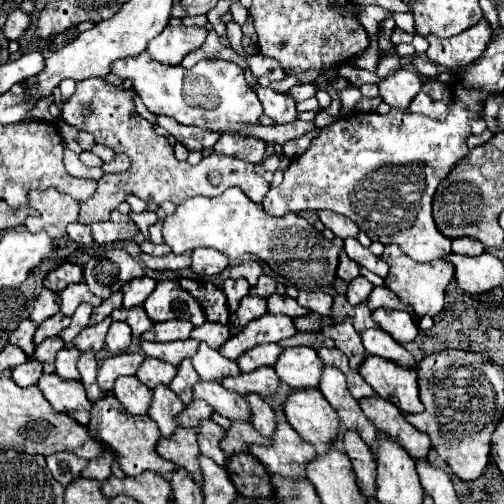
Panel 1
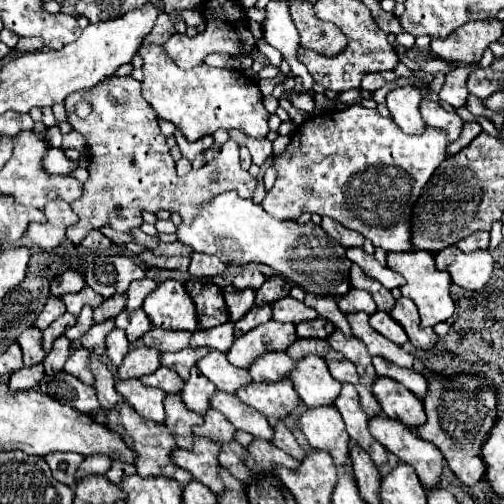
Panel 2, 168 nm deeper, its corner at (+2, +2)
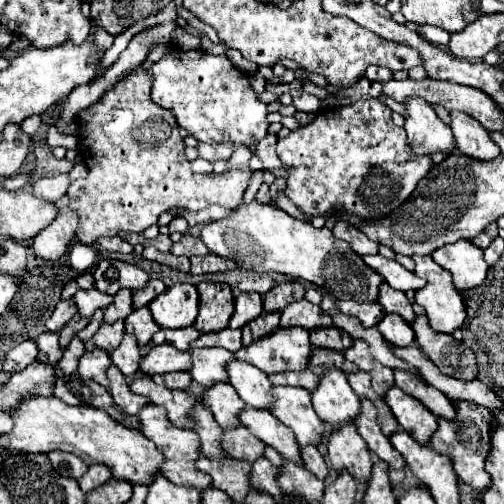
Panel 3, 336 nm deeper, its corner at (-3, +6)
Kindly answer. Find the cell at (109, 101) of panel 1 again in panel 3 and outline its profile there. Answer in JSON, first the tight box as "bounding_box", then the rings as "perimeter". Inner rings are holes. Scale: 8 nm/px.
{"bounding_box":[66,68,252,244],"perimeter":[[[136,68],[130,76],[126,76],[124,80],[120,80],[110,92],[106,92],[94,106],[86,108],[84,112],[80,112],[78,116],[78,152],[80,152],[80,158],[84,160],[86,168],[88,168],[88,176],[86,180],[76,180],[70,184],[66,196],[70,200],[70,208],[78,214],[78,230],[76,230],[76,236],[82,244],[94,244],[98,238],[104,238],[104,236],[118,236],[120,232],[144,232],[146,228],[154,226],[160,218],[162,212],[170,212],[170,210],[178,210],[178,208],[186,208],[186,210],[192,210],[192,212],[198,212],[198,210],[204,210],[212,204],[220,204],[220,206],[226,206],[226,208],[236,208],[242,204],[242,198],[244,198],[244,192],[250,184],[250,178],[252,178],[252,170],[230,170],[226,174],[196,174],[190,170],[190,164],[188,164],[188,158],[184,156],[184,138],[180,136],[180,126],[176,126],[176,118],[172,118],[172,114],[168,114],[168,110],[160,110],[160,106],[156,106],[150,98],[150,88],[152,88],[152,74],[148,74],[148,70],[144,68]]]}

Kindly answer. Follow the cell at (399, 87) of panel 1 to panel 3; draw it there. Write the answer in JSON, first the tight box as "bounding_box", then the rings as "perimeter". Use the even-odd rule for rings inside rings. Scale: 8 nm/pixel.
{"bounding_box":[406,98,456,156],"perimeter":[[[410,98],[406,102],[406,136],[408,146],[414,154],[432,156],[436,152],[454,152],[456,144],[452,130],[436,116],[432,106],[420,98]]]}

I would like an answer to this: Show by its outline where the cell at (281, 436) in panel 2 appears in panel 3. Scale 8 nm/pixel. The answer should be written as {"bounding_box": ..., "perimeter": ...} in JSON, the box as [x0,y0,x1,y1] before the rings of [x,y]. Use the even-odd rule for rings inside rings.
{"bounding_box":[302,446,328,480],"perimeter":[[[314,446],[302,448],[302,460],[304,460],[306,470],[310,470],[316,478],[320,478],[320,480],[328,478],[328,466],[326,466],[324,458],[320,456],[318,448],[314,448]]]}

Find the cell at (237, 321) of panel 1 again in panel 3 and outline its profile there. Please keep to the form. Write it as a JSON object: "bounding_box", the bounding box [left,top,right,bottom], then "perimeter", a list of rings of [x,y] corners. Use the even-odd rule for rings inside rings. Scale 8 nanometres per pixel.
{"bounding_box":[242,314,280,346],"perimeter":[[[260,314],[256,320],[248,322],[244,328],[242,328],[242,344],[248,346],[250,342],[262,338],[262,336],[268,336],[268,334],[274,334],[276,330],[280,328],[280,314]]]}

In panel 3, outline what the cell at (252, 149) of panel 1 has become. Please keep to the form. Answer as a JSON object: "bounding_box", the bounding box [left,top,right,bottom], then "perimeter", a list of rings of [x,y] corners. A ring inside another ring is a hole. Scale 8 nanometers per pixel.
{"bounding_box":[256,136,288,178],"perimeter":[[[266,136],[262,142],[256,146],[256,156],[266,164],[266,168],[278,176],[278,178],[288,178],[288,170],[282,166],[278,154],[276,154],[276,136]]]}

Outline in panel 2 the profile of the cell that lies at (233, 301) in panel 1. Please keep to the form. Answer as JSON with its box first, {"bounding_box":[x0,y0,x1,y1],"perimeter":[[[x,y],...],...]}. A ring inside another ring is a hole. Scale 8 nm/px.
{"bounding_box":[223,286,255,322],"perimeter":[[[227,286],[227,288],[223,288],[223,294],[225,294],[225,302],[229,308],[231,322],[237,322],[243,314],[247,314],[247,310],[255,302],[255,292],[251,288],[235,290],[235,286]]]}

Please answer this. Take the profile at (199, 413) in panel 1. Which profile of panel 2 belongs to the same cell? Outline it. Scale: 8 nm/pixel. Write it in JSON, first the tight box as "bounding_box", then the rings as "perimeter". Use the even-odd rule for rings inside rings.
{"bounding_box":[193,408,235,444],"perimeter":[[[209,408],[203,416],[203,424],[195,426],[193,430],[195,436],[207,436],[211,438],[213,442],[221,444],[221,442],[229,442],[233,440],[233,434],[235,434],[235,428],[231,426],[231,422],[215,408]]]}

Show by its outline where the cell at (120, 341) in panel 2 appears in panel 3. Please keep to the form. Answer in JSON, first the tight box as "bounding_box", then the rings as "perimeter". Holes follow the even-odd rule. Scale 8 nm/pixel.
{"bounding_box":[110,334,140,376],"perimeter":[[[124,334],[122,344],[110,354],[114,366],[124,374],[124,376],[136,376],[140,372],[140,346],[132,334]]]}

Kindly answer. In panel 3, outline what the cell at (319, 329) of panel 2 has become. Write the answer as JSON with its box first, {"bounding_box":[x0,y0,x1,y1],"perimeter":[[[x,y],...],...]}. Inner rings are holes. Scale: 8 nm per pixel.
{"bounding_box":[310,328,352,352],"perimeter":[[[338,328],[310,330],[310,342],[312,346],[322,346],[336,352],[344,352],[348,346],[352,346],[352,338],[348,338],[348,334],[344,334]]]}

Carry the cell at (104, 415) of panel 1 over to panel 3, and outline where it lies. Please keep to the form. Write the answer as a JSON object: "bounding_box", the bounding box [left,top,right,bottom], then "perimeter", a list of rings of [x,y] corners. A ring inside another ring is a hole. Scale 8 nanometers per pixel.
{"bounding_box":[140,404,212,490],"perimeter":[[[148,404],[148,406],[142,408],[140,420],[142,420],[140,432],[148,440],[152,440],[158,446],[158,450],[166,456],[166,462],[160,468],[162,476],[166,476],[168,480],[172,480],[178,486],[192,486],[196,490],[206,490],[212,484],[212,480],[208,478],[208,474],[196,470],[196,466],[194,466],[196,458],[200,456],[200,438],[196,438],[194,430],[184,430],[184,428],[172,426],[172,422],[168,422],[166,410],[162,406],[154,406],[154,404]]]}

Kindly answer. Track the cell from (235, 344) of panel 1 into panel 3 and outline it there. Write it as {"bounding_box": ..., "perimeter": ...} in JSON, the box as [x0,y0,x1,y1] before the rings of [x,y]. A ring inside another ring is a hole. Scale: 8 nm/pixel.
{"bounding_box":[234,328,312,374],"perimeter":[[[280,328],[270,336],[258,338],[234,356],[260,368],[264,374],[274,374],[288,370],[306,370],[308,354],[312,354],[308,330]]]}

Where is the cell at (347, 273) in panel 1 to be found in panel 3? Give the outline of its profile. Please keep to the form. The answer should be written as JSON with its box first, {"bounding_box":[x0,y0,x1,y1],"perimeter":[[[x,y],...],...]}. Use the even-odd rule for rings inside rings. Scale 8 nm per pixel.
{"bounding_box":[378,282,416,324],"perimeter":[[[384,282],[382,288],[380,288],[380,300],[378,300],[378,302],[380,302],[380,306],[382,306],[386,312],[402,316],[408,324],[412,324],[412,318],[416,318],[416,316],[414,316],[414,310],[412,310],[412,304],[410,304],[410,300],[406,298],[406,294],[400,292],[400,290],[392,290],[386,282]]]}

